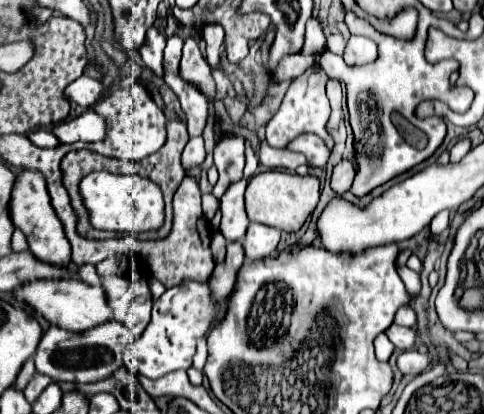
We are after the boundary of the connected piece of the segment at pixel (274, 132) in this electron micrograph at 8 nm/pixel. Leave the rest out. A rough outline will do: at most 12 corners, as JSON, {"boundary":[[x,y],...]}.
{"boundary":[[318,66],[292,80],[266,126],[270,146],[284,148],[304,132],[320,134],[330,116],[328,76]]}

